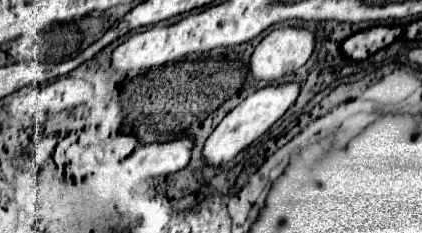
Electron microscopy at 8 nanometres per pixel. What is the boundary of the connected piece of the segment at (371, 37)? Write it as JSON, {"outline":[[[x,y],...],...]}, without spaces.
{"outline":[[[376,26],[370,30],[362,30],[350,38],[346,38],[340,46],[342,56],[362,62],[370,54],[376,54],[378,50],[390,46],[396,38],[400,38],[402,28],[400,26]]]}

